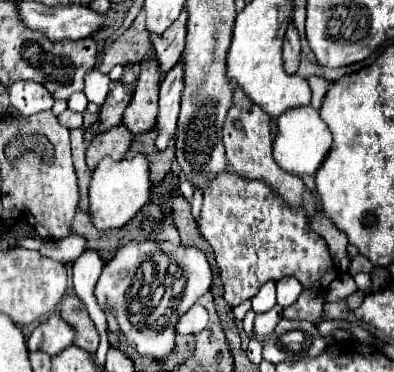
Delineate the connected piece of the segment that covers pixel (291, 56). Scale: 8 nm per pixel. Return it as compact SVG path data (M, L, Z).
M294 22L288 24L288 30L286 30L286 36L284 36L282 56L284 56L284 70L288 74L294 74L296 68L298 68L298 62L300 62L300 36L298 36Z

